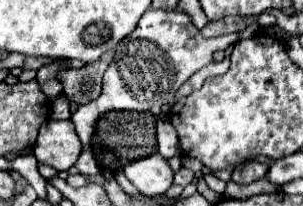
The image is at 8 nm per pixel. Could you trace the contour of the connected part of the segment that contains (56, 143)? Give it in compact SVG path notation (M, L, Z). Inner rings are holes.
M53 121L41 125L33 155L39 163L51 165L57 171L69 171L81 153L81 141L71 121Z

